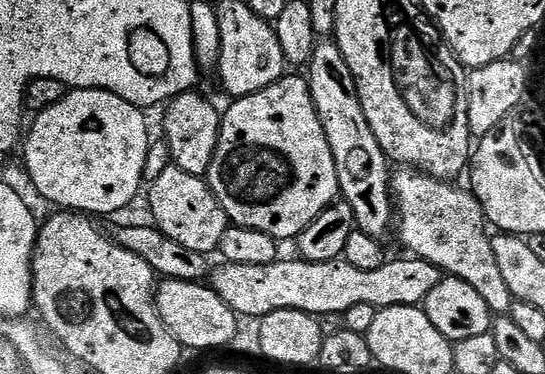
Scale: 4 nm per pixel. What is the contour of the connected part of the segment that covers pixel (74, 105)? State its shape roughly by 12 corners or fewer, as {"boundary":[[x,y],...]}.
{"boundary":[[69,90],[21,154],[65,212],[113,214],[141,190],[138,107]]}

